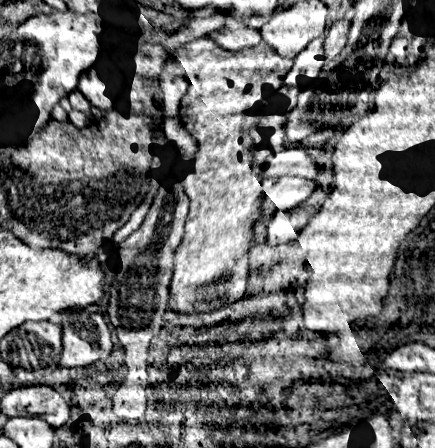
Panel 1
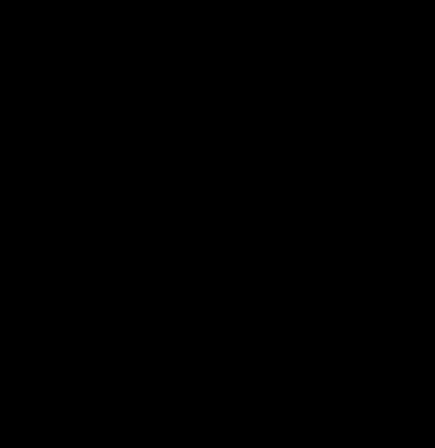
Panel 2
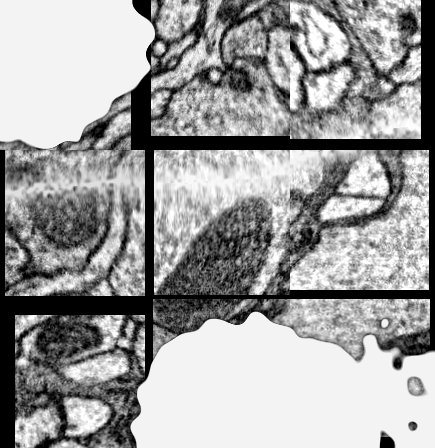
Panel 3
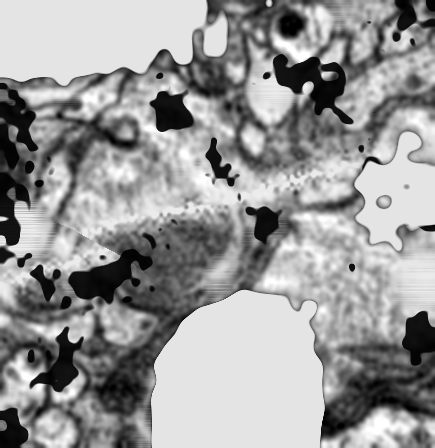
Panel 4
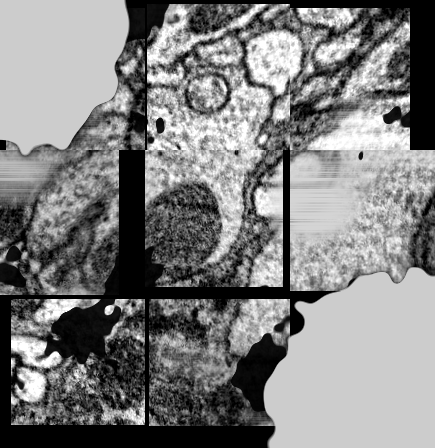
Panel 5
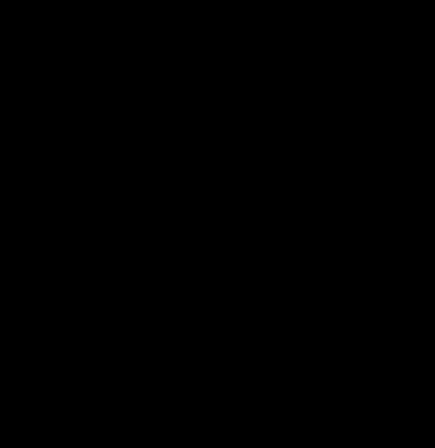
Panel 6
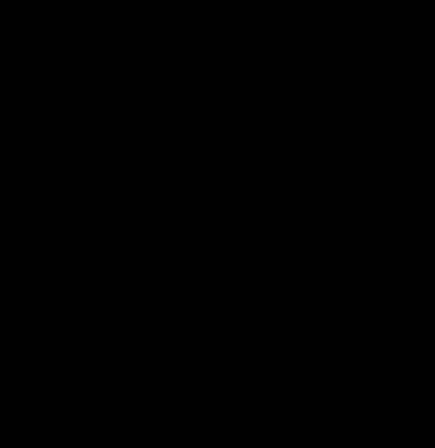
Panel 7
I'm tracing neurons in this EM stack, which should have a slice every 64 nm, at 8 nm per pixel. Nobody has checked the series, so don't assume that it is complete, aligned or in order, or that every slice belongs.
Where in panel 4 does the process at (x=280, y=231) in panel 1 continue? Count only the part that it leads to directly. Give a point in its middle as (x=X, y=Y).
(x=314, y=194)

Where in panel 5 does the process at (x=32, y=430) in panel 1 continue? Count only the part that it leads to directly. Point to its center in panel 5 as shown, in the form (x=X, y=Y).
(x=31, y=384)

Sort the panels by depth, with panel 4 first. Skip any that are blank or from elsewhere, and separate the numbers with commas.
4, 3, 5, 1

